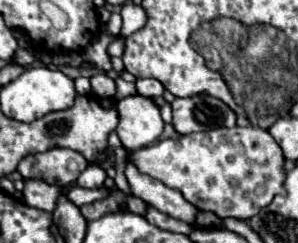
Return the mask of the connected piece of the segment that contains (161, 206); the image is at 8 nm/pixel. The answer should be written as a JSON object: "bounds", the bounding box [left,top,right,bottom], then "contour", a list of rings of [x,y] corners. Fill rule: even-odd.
{"bounds":[126,162,200,226],"contour":[[[132,162],[126,164],[126,178],[132,188],[132,194],[142,198],[146,204],[150,204],[156,210],[160,210],[172,218],[178,218],[190,226],[196,224],[196,216],[200,210],[196,210],[196,206],[192,206],[180,194],[180,190],[172,190],[166,184],[162,184],[160,180],[152,178],[148,174],[140,174]]]}

